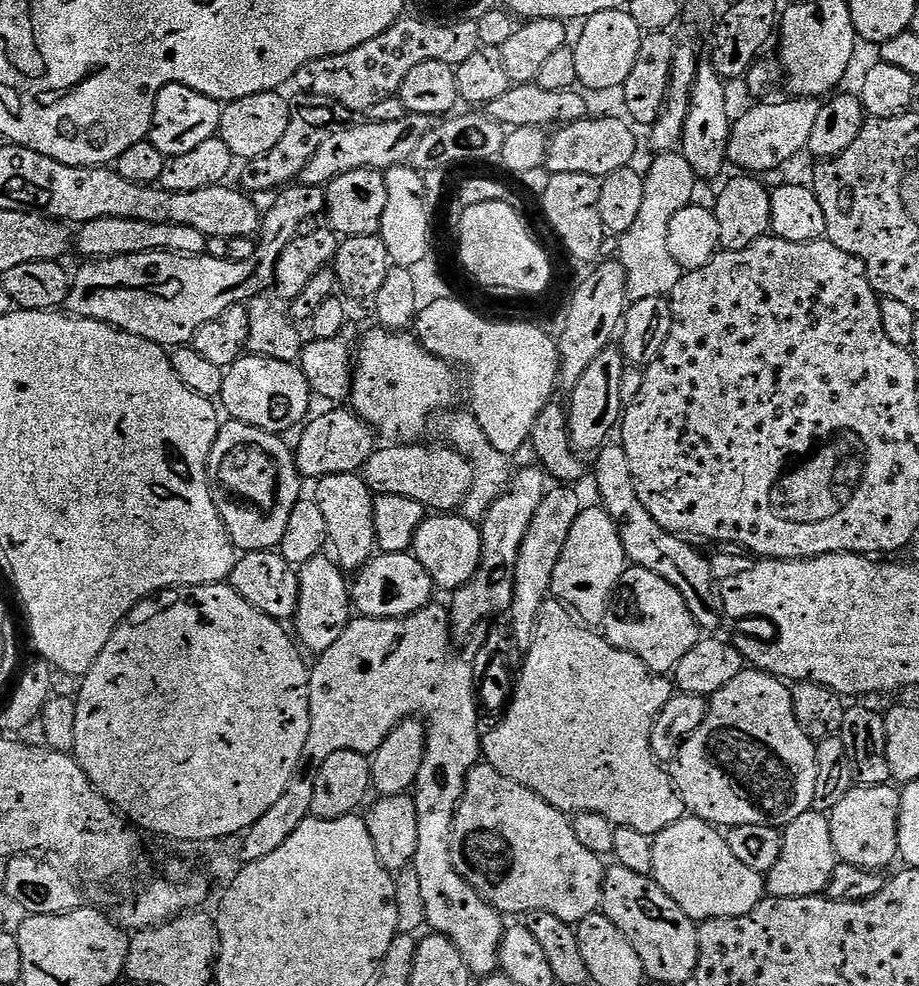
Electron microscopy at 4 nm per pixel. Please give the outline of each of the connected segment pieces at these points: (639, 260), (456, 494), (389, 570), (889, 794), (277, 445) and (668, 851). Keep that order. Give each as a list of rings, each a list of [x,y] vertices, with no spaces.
[[[680,150],[661,152],[653,157],[648,172],[643,173],[646,190],[642,197],[642,211],[634,221],[634,226],[630,226],[630,230],[626,230],[620,237],[618,259],[626,274],[629,301],[659,296],[668,298],[671,297],[674,286],[678,286],[682,269],[678,262],[674,262],[666,238],[670,238],[670,221],[674,219],[674,214],[693,203],[695,196],[692,195],[698,185],[694,170]]]
[[[392,442],[389,443],[387,446],[389,448],[384,448],[384,446],[377,447],[376,451],[370,454],[370,458],[364,464],[362,469],[364,481],[368,483],[368,488],[372,491],[372,493],[374,493],[376,496],[397,496],[398,498],[414,498],[414,502],[418,502],[424,507],[424,509],[432,514],[452,514],[461,507],[464,495],[472,490],[473,474],[473,469],[470,467],[468,459],[466,459],[461,454],[461,452],[456,451],[456,449],[451,446],[443,446],[444,448],[427,448],[427,446],[424,445],[424,442]]]
[[[380,552],[355,573],[350,584],[353,609],[369,620],[393,620],[409,616],[433,603],[434,585],[430,574],[418,562],[418,558],[407,552]]]
[[[891,783],[853,786],[830,814],[830,834],[834,838],[837,857],[845,864],[862,866],[866,870],[878,872],[887,869],[887,864],[897,859],[899,809],[900,794]]]
[[[229,419],[221,423],[220,433],[210,450],[208,459],[208,482],[212,486],[212,497],[218,514],[230,534],[232,544],[241,553],[270,552],[279,549],[282,534],[290,522],[290,510],[302,498],[302,477],[296,469],[296,457],[290,444],[275,432],[263,432],[249,424]]]
[[[686,814],[674,826],[666,826],[652,841],[654,850],[654,866],[652,879],[658,886],[662,886],[664,893],[674,902],[678,902],[678,910],[686,914],[691,920],[703,922],[714,918],[738,918],[742,914],[750,914],[754,906],[758,906],[766,896],[766,880],[763,875],[750,866],[745,866],[739,858],[734,858],[730,851],[727,835],[715,825],[708,824],[697,816]]]

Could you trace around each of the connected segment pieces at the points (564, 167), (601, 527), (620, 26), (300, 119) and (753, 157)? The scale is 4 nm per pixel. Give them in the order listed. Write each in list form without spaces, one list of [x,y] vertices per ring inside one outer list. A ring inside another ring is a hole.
[[[612,116],[592,119],[585,118],[578,122],[570,122],[557,127],[549,135],[544,159],[544,168],[549,173],[590,174],[603,178],[614,174],[614,170],[622,170],[633,163],[632,159],[636,156],[636,136],[632,133],[633,125],[627,119],[615,120]]]
[[[603,506],[595,507],[581,507],[574,526],[570,526],[566,546],[562,546],[562,555],[552,571],[551,595],[588,626],[603,625],[608,601],[620,584],[628,564],[628,556],[618,534],[618,526],[614,526],[614,518],[610,518]]]
[[[615,8],[587,17],[582,27],[584,29],[581,30],[580,37],[574,40],[574,62],[578,66],[579,87],[589,88],[592,92],[608,92],[611,88],[623,89],[626,78],[630,78],[630,70],[634,70],[634,62],[638,58],[642,35],[638,22],[634,22],[634,18],[630,18],[624,8]]]
[[[297,91],[295,95],[296,97],[293,95],[288,101],[290,123],[286,126],[286,134],[282,134],[282,139],[278,141],[278,146],[274,146],[274,150],[247,161],[243,165],[244,173],[241,174],[238,184],[245,193],[269,192],[272,194],[299,181],[302,170],[306,168],[306,162],[314,158],[318,146],[322,146],[322,142],[326,142],[330,134],[334,134],[349,123],[350,113],[338,101],[302,91]]]
[[[787,98],[777,104],[756,102],[749,112],[731,121],[728,138],[727,163],[737,164],[737,169],[748,174],[772,172],[783,164],[788,164],[801,151],[807,149],[810,133],[814,130],[814,121],[818,118],[821,101],[816,98]]]

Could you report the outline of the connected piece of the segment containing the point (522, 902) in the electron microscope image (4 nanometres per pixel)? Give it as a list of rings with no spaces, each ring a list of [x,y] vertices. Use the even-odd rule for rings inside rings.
[[[486,762],[475,764],[470,770],[460,804],[456,808],[456,817],[452,823],[452,869],[466,882],[470,882],[470,886],[474,886],[474,890],[478,890],[480,897],[491,908],[496,909],[501,914],[507,914],[509,917],[512,915],[512,918],[520,918],[530,912],[545,912],[546,914],[554,914],[557,918],[562,918],[562,922],[578,926],[586,918],[595,916],[601,911],[602,886],[604,885],[604,873],[606,871],[605,861],[599,856],[590,854],[590,850],[586,850],[586,846],[578,843],[578,838],[574,838],[572,821],[565,813],[558,811],[554,806],[550,806],[550,802],[546,802],[526,786],[498,774],[498,770],[494,770]]]

